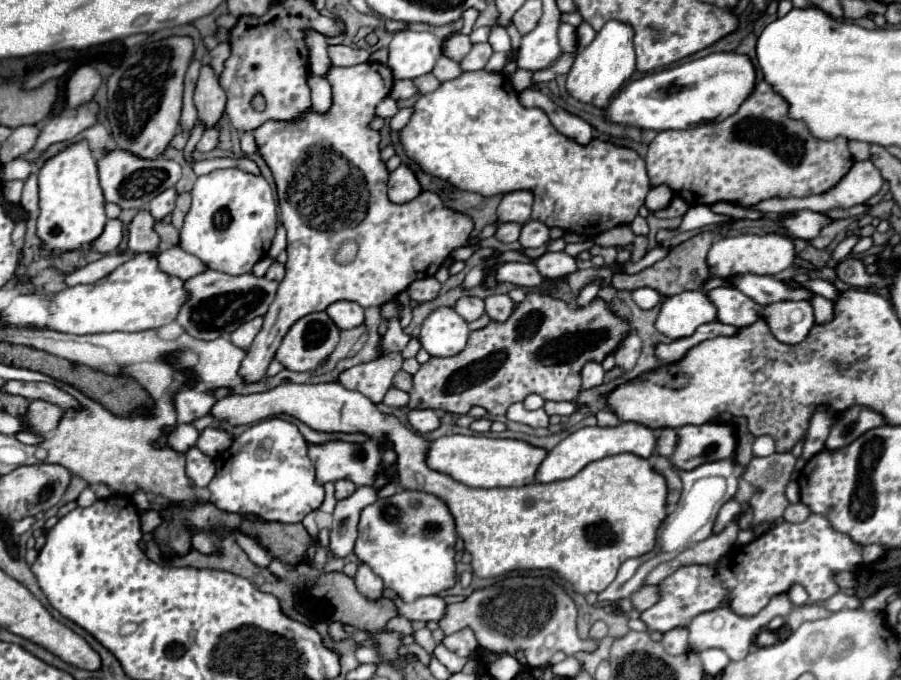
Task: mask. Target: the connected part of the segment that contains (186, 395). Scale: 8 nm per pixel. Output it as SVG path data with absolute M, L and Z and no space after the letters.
M185 388L181 392L175 392L173 406L177 410L177 422L187 424L195 418L207 416L209 408L215 404L215 398L205 392L197 392L193 388Z

